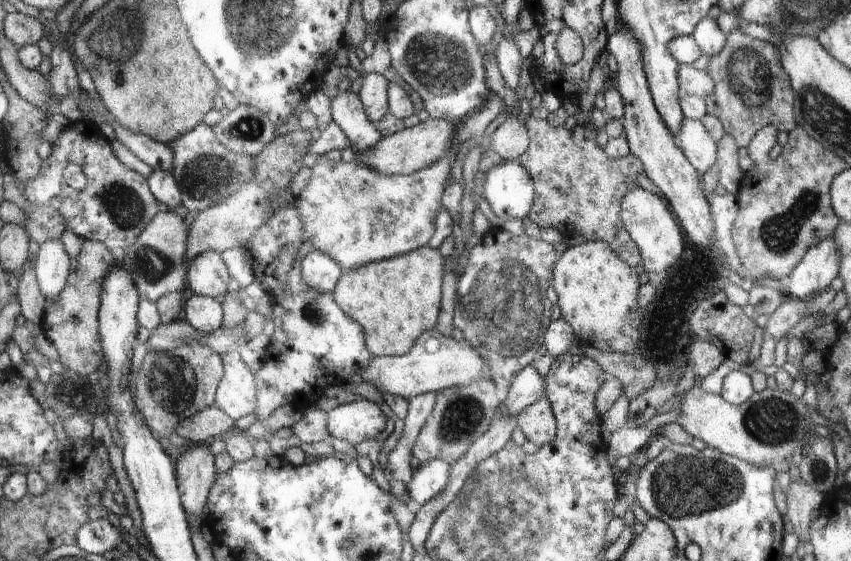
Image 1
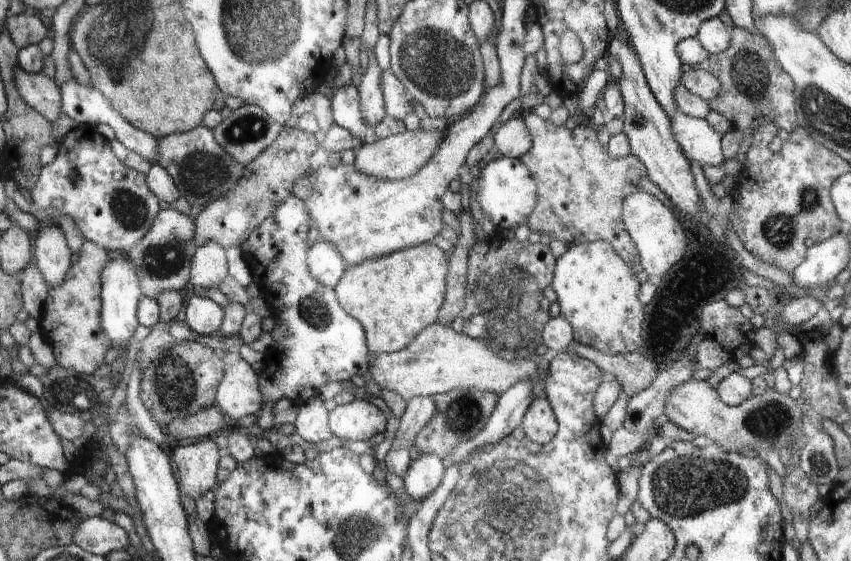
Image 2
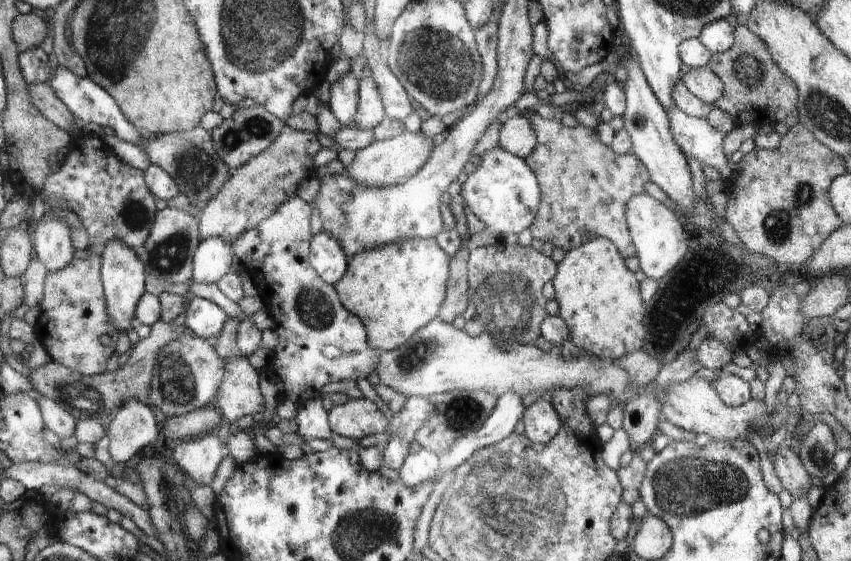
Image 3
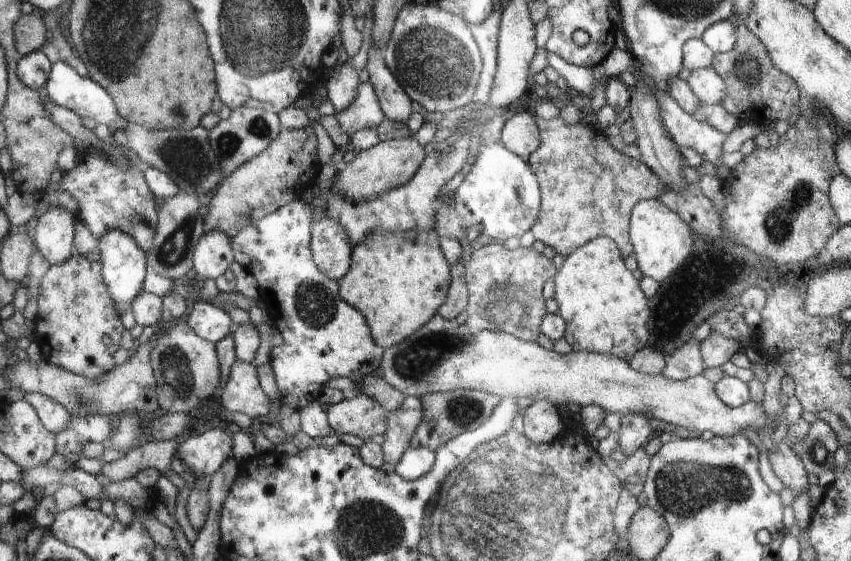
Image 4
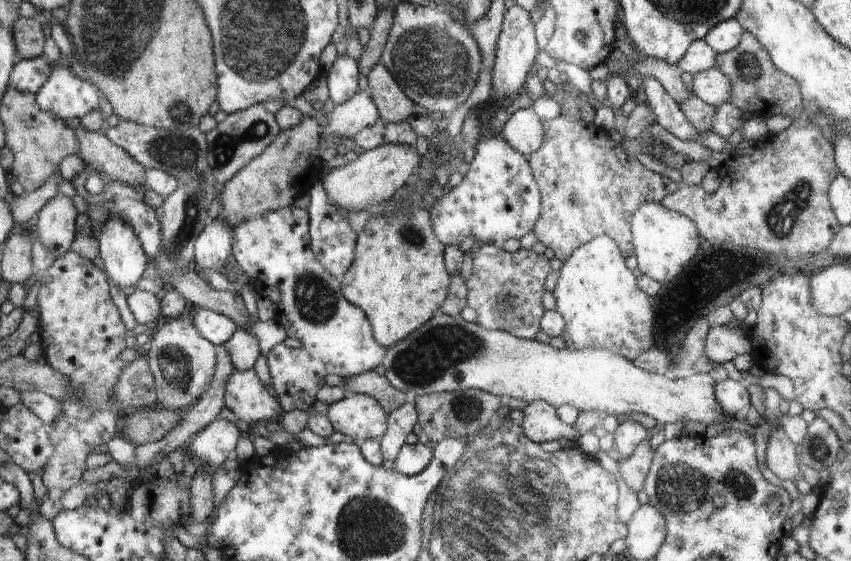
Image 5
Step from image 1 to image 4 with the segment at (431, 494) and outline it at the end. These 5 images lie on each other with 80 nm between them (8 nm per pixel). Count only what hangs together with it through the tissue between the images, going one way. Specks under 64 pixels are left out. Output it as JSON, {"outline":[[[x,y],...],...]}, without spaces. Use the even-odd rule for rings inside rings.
{"outline":[[[418,446],[418,448],[409,447],[406,450],[402,460],[396,465],[395,472],[402,480],[414,482],[426,476],[436,463],[436,453],[428,448]]]}

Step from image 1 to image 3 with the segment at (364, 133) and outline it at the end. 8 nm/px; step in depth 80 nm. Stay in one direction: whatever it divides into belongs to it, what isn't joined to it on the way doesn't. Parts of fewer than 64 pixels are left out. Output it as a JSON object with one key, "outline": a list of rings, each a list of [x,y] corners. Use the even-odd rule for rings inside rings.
{"outline":[[[352,72],[331,84],[328,106],[342,127],[357,127],[355,120],[360,106],[360,82]]]}

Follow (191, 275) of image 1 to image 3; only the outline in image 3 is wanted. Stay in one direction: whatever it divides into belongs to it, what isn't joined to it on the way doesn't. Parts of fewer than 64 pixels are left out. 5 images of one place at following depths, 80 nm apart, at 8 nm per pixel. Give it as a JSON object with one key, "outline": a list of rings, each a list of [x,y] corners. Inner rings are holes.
{"outline":[[[220,237],[202,239],[193,254],[194,283],[216,283],[224,274],[232,271],[233,252],[231,246]]]}

